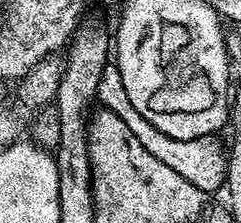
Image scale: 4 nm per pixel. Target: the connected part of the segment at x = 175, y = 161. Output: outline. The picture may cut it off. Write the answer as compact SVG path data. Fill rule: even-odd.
M114 64L108 65L102 72L102 80L98 84L96 96L103 109L122 116L126 128L130 128L130 132L134 132L134 136L138 136L138 144L142 144L151 155L158 157L167 167L174 168L174 171L178 172L183 179L190 181L195 187L209 192L216 192L219 186L221 189L225 185L225 143L223 146L216 139L219 137L212 134L194 140L174 140L170 136L158 132L158 128L154 128L154 124L150 124L150 120L146 120L146 116L142 116L142 112L138 112L138 108L134 108L134 104L130 104L130 96L126 96L126 88L122 85L122 72L118 72L118 68Z

